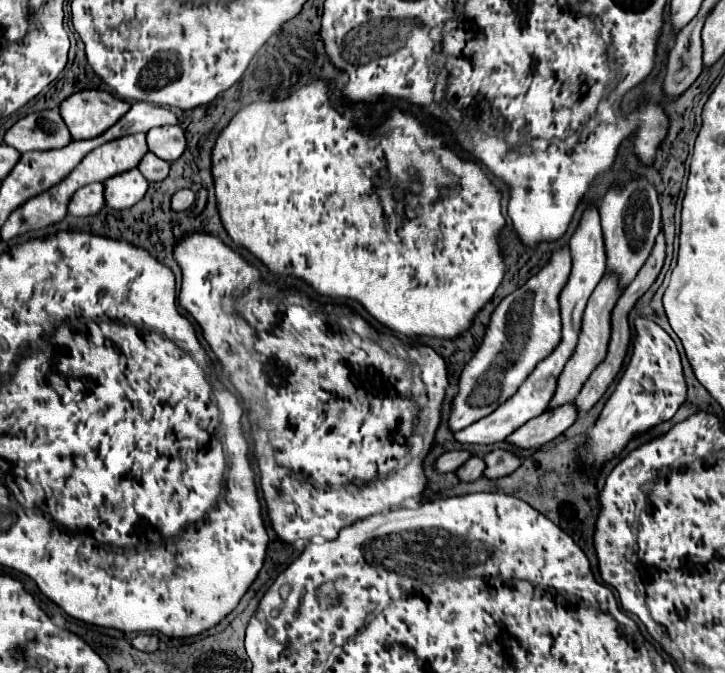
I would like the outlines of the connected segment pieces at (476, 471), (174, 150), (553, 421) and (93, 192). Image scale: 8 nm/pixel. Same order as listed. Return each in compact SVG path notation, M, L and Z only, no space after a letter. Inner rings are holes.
M470 457L462 467L456 469L456 477L460 481L476 481L478 477L482 477L484 471L484 461L480 457Z
M180 125L152 127L152 131L146 133L146 143L148 143L148 151L152 151L156 157L168 163L176 161L186 149L184 131Z
M574 403L562 405L554 411L546 411L540 417L530 419L522 427L518 427L506 443L518 449L542 449L546 443L562 435L574 421L576 421L576 407Z
M90 183L80 187L76 195L72 195L68 203L68 213L74 217L88 217L96 215L104 207L104 187L102 183Z

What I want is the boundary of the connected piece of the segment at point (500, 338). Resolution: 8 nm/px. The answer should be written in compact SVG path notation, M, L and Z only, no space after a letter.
M564 245L550 255L548 263L536 275L532 275L520 289L500 301L492 313L482 345L460 373L458 393L452 399L448 419L450 431L456 433L492 413L498 405L512 397L532 373L532 369L556 349L562 335L558 297L568 281L570 269L572 255L568 245Z

